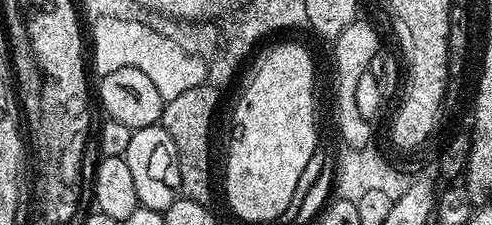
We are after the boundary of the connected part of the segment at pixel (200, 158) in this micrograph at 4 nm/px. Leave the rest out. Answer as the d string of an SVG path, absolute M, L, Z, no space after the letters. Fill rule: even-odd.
M204 84L197 88L189 88L181 92L181 96L166 99L163 104L161 125L169 136L173 136L173 144L177 144L177 164L181 168L182 197L194 202L210 203L211 198L211 121L215 118L215 109L219 106L220 91L211 85Z

